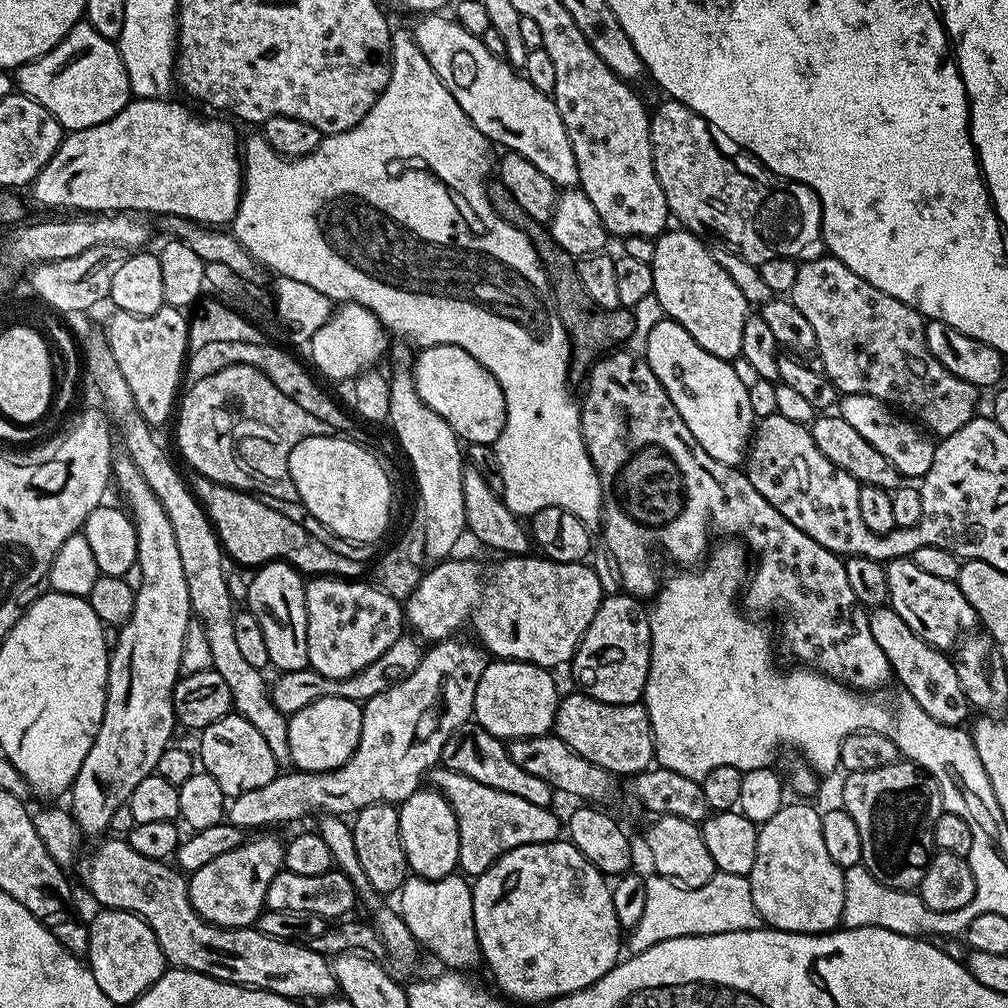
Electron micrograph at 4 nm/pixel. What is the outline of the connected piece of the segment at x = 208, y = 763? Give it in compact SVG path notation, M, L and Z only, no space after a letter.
M229 714L218 718L218 722L210 722L210 726L206 726L199 736L199 767L208 772L210 778L218 782L218 786L222 786L225 797L246 794L246 790L258 790L278 775L278 765L274 753L270 750L270 745L242 715Z

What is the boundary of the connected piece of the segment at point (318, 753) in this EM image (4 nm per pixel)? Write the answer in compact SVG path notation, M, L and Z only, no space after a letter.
M318 698L288 716L288 741L292 764L302 772L329 772L340 768L354 754L362 734L363 707L350 698Z

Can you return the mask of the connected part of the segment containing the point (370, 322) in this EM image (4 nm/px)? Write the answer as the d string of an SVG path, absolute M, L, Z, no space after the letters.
M351 302L341 303L333 311L331 318L312 335L310 341L312 360L317 368L315 371L321 377L329 376L332 380L347 380L347 382L371 369L383 352L385 355L389 344L389 337L380 319L369 308Z

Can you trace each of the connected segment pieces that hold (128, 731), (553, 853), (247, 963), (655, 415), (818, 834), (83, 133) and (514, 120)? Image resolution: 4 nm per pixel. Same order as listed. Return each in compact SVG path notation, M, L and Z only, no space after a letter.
M121 455L113 463L112 474L115 487L117 484L121 494L124 495L123 503L131 515L138 534L136 562L142 568L142 586L136 592L134 610L130 618L126 623L119 625L117 632L120 633L117 634L116 640L114 636L108 658L108 693L102 722L98 726L94 746L90 746L90 754L86 754L76 775L76 781L70 789L70 797L72 796L70 811L85 837L100 835L103 837L109 831L114 810L127 804L130 794L134 794L134 786L138 786L142 778L155 773L158 758L162 758L164 751L173 743L172 731L178 728L178 721L172 705L172 691L181 677L180 659L187 626L194 620L181 555L175 542L170 518L167 517L162 502L155 496L154 490L147 484L146 478L142 476L138 466L129 456Z
M567 839L552 840L549 844L518 846L506 854L502 854L481 876L475 877L472 884L472 901L474 902L474 926L476 927L476 937L480 943L483 963L485 965L488 963L488 968L492 971L493 978L496 979L495 987L513 1002L519 1002L519 1000L524 1004L532 1004L535 1000L547 1002L558 996L568 996L583 988L591 988L594 982L598 982L598 978L602 978L610 969L616 967L621 959L622 929L618 922L618 914L614 914L614 902L609 881L604 873L598 871Z
M111 839L100 842L105 844L97 846L96 853L88 864L88 888L92 891L93 898L100 903L101 909L117 908L141 916L155 930L158 946L169 965L186 966L192 972L201 972L222 982L245 984L247 988L264 988L284 1000L307 1002L315 996L327 998L337 995L336 979L327 955L316 953L307 943L281 940L276 935L260 932L256 926L220 928L217 924L209 924L194 910L188 897L188 881L179 867L162 860L145 858L138 854L138 850L134 850L134 846L128 844L127 839Z
M613 350L591 365L586 377L588 389L580 404L582 438L604 495L604 544L612 551L612 560L620 571L620 584L624 587L621 589L637 598L655 597L658 591L656 552L668 551L680 566L699 565L710 552L708 523L712 520L718 531L725 532L725 537L743 541L754 557L754 571L742 596L743 607L749 613L768 612L771 608L785 612L780 624L780 640L785 650L796 659L793 661L811 666L849 688L880 690L876 688L893 679L892 667L886 654L882 654L882 646L878 646L874 634L870 634L869 613L864 605L856 602L854 590L846 578L844 560L835 552L826 550L826 546L814 542L810 534L798 530L794 522L778 514L778 510L774 510L774 506L754 490L750 478L739 467L710 458L710 454L702 450L698 438L690 434L690 426L682 422L682 414L674 410L674 402L670 402L662 382L658 382L643 355L636 353L635 356L624 351L628 350Z
M785 803L765 824L758 828L758 854L754 854L754 866L748 875L750 894L754 894L754 906L761 921L779 932L807 932L823 934L839 929L844 919L844 873L845 869L830 858L826 841L822 838L821 813L811 808L811 803Z
M139 98L129 99L128 105L121 110L118 114L114 114L114 118L110 118L106 122L102 122L98 126L90 126L89 128L83 128L77 132L68 132L65 135L64 140L58 146L58 150L54 154L54 158L50 158L48 165L38 173L35 180L32 181L30 185L30 191L32 191L32 196L41 204L44 208L73 208L72 212L76 214L111 214L113 212L135 212L137 214L149 214L148 212L156 212L160 216L181 216L187 220L196 220L199 224L205 226L228 226L231 225L232 219L236 217L236 211L240 205L240 189L242 187L242 146L237 140L236 142L236 132L227 124L229 121L224 118L216 118L220 120L203 120L196 112L191 112L184 104L175 104L172 98L161 98L158 100L142 100Z
M428 14L417 19L420 21L417 22L416 28L411 29L411 34L418 42L418 50L426 54L426 62L434 66L434 74L442 78L446 90L454 94L454 102L462 106L466 118L470 118L470 122L474 122L474 126L482 130L482 134L493 145L501 144L501 149L517 152L522 154L522 158L534 162L534 166L538 166L538 170L542 170L542 174L546 174L546 178L550 178L550 182L554 182L557 189L577 187L580 182L578 162L574 158L566 126L562 126L562 114L558 114L555 99L547 92L534 90L532 83L513 68L507 59L490 54L481 37L470 34L470 30L462 30L456 19L451 15L444 15L448 14Z

